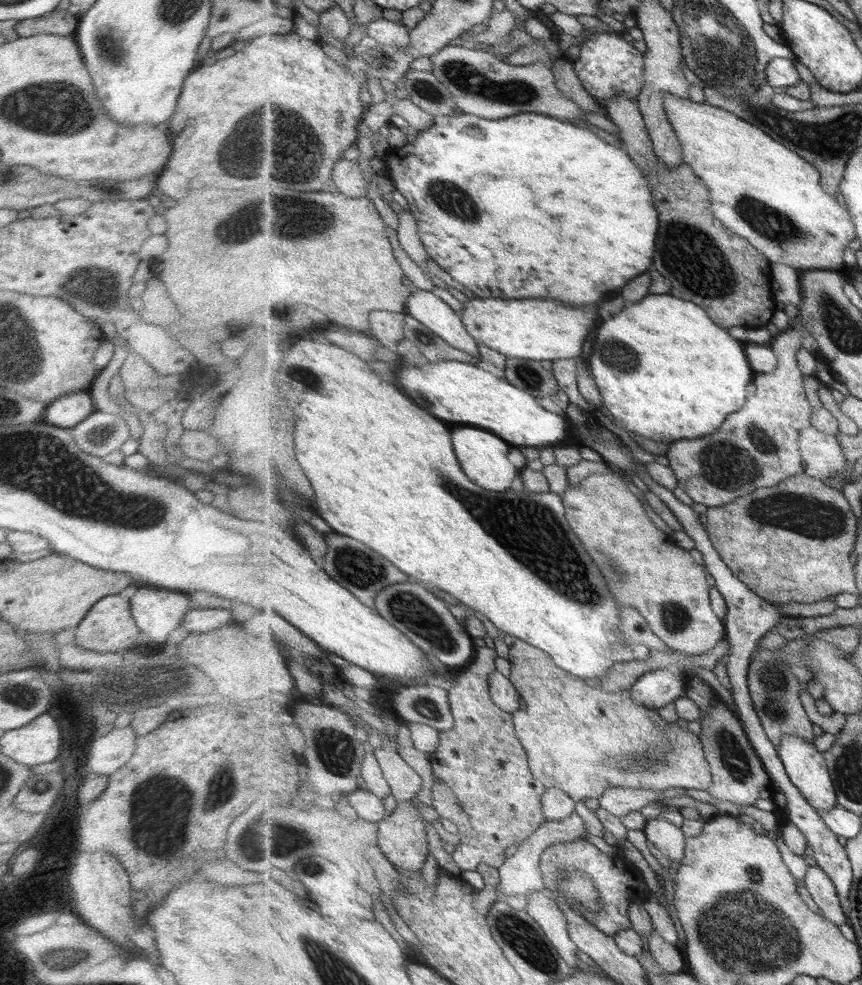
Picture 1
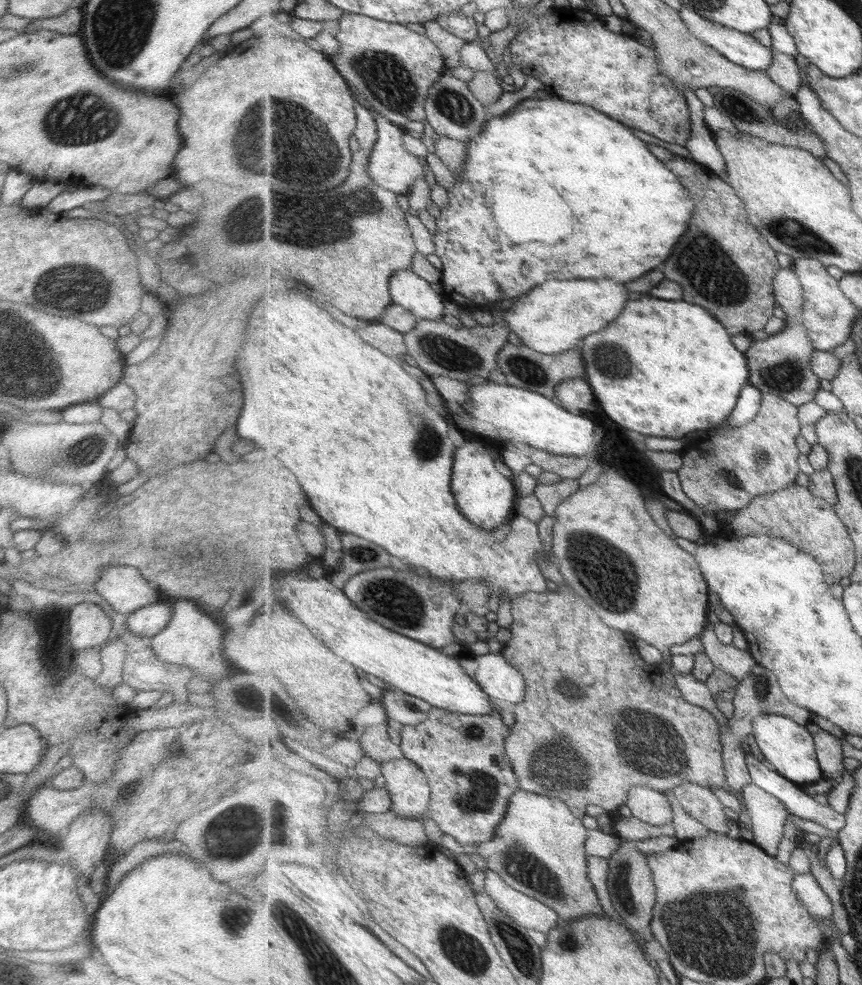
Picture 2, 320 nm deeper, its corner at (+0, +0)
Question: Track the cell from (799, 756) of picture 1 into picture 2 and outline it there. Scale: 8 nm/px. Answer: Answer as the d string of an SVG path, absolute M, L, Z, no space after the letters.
M761 716L754 722L754 738L766 760L771 763L778 774L787 778L797 786L807 786L823 781L823 770L818 761L818 752L816 751L816 740L814 735L803 725L797 724L789 717L785 716Z

